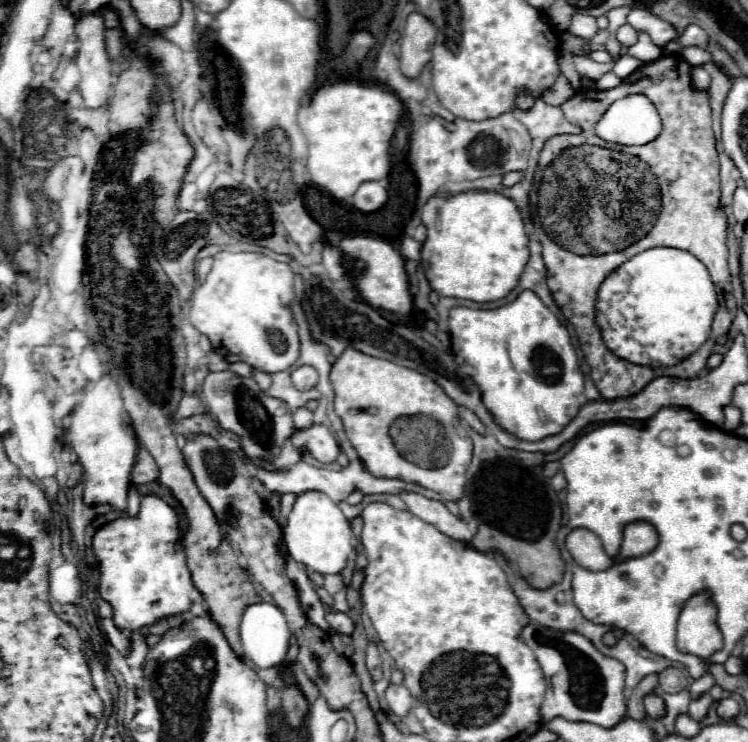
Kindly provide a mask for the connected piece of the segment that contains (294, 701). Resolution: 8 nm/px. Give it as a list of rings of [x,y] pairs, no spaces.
[[[285,687],[281,691],[281,699],[283,699],[283,713],[289,725],[299,725],[309,709],[307,699],[303,697],[303,693],[297,687]]]

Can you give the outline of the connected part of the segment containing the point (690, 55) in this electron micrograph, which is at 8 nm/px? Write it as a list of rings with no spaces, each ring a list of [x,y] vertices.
[[[683,47],[683,49],[681,49],[681,55],[683,55],[693,67],[703,65],[703,63],[707,63],[707,61],[711,59],[711,53],[707,53],[707,51],[701,49],[701,47]]]

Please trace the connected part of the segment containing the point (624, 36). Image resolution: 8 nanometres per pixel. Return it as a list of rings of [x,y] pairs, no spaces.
[[[621,25],[617,29],[617,39],[619,39],[621,45],[629,47],[629,45],[633,45],[637,41],[637,31],[633,27],[629,27],[629,25]]]

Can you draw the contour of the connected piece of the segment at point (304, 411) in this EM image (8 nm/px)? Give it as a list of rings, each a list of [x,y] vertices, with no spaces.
[[[299,407],[295,413],[293,413],[293,423],[297,429],[301,427],[311,427],[313,425],[313,413],[307,409],[307,407]]]

